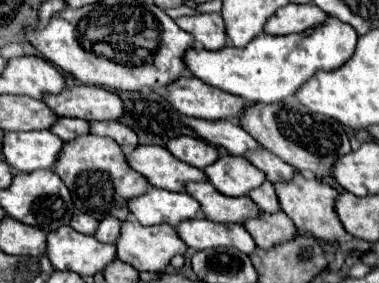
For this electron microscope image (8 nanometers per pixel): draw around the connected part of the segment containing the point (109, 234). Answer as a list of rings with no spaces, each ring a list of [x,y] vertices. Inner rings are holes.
[[[102,218],[98,228],[96,228],[96,232],[94,232],[96,240],[108,242],[108,244],[116,244],[116,240],[120,236],[120,224],[122,222],[116,220],[116,218]]]

